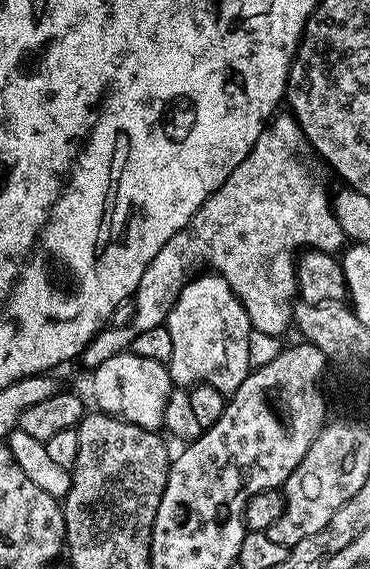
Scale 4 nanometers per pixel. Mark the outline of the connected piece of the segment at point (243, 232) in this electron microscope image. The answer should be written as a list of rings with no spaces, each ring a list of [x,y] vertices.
[[[291,114],[279,116],[262,130],[248,157],[228,175],[226,182],[222,182],[218,190],[210,194],[210,198],[206,198],[206,202],[194,214],[194,218],[190,218],[188,225],[178,230],[178,234],[174,234],[174,238],[170,238],[170,242],[166,242],[166,246],[162,246],[162,250],[154,254],[154,262],[146,266],[146,274],[142,274],[142,282],[138,282],[136,287],[132,300],[133,317],[124,327],[108,326],[101,329],[88,343],[80,355],[80,360],[87,365],[87,369],[94,369],[107,358],[112,358],[131,347],[134,338],[142,330],[161,327],[167,321],[168,312],[184,285],[193,273],[200,270],[195,268],[202,267],[204,263],[208,263],[212,267],[209,269],[222,277],[230,286],[230,290],[234,290],[255,331],[271,336],[285,335],[284,331],[293,323],[294,301],[298,296],[297,261],[294,257],[301,250],[339,253],[345,247],[346,237],[330,196],[324,193],[322,185],[316,184],[315,178],[308,173],[307,166],[300,161],[300,151],[306,148],[300,123]]]

